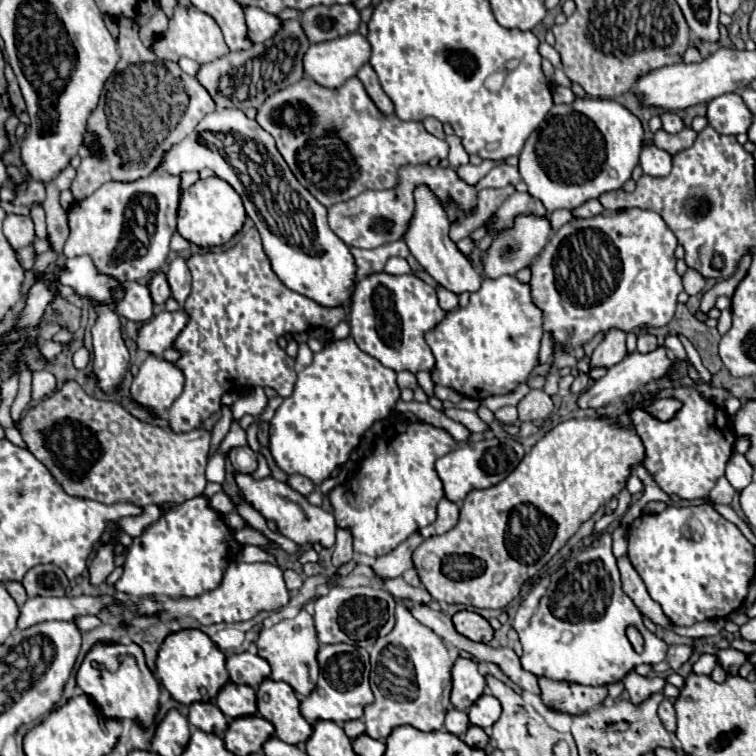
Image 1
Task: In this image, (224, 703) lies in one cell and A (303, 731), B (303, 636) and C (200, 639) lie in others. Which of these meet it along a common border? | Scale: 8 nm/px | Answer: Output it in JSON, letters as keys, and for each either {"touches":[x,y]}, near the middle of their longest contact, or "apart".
{"A":{"touches":[256,702]},"B":"apart","C":{"touches":[221,689]}}

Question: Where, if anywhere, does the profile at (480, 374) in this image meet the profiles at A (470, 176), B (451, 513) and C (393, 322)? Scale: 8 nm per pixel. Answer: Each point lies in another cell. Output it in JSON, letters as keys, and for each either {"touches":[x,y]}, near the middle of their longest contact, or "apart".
{"A":"apart","B":"apart","C":{"touches":[428,343]}}

